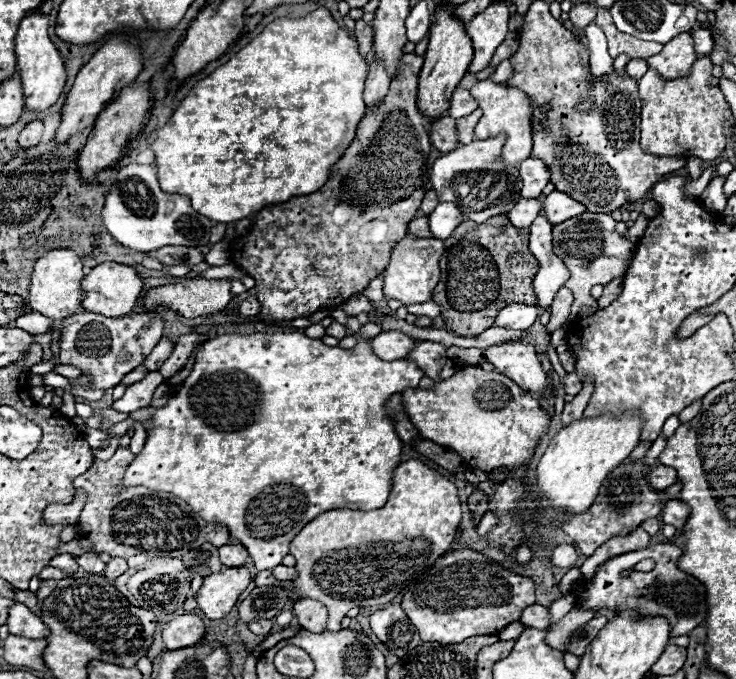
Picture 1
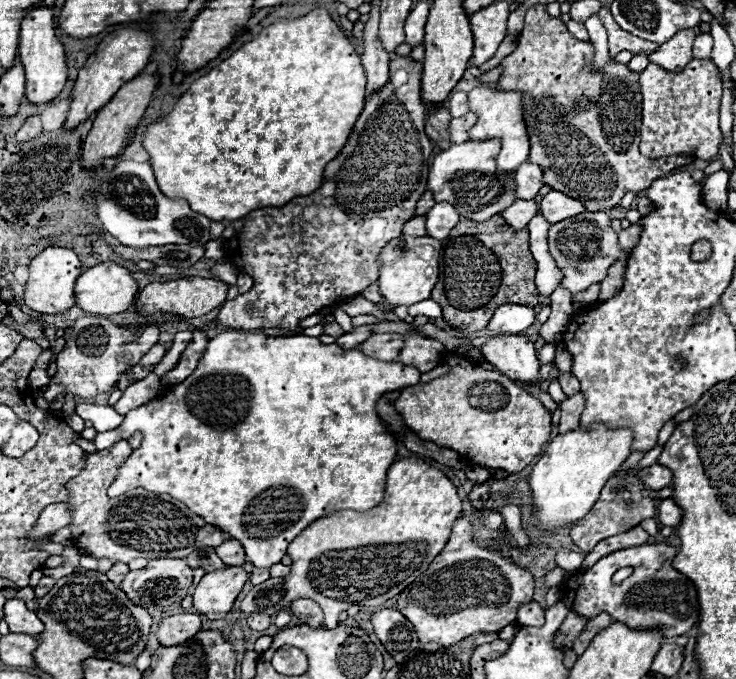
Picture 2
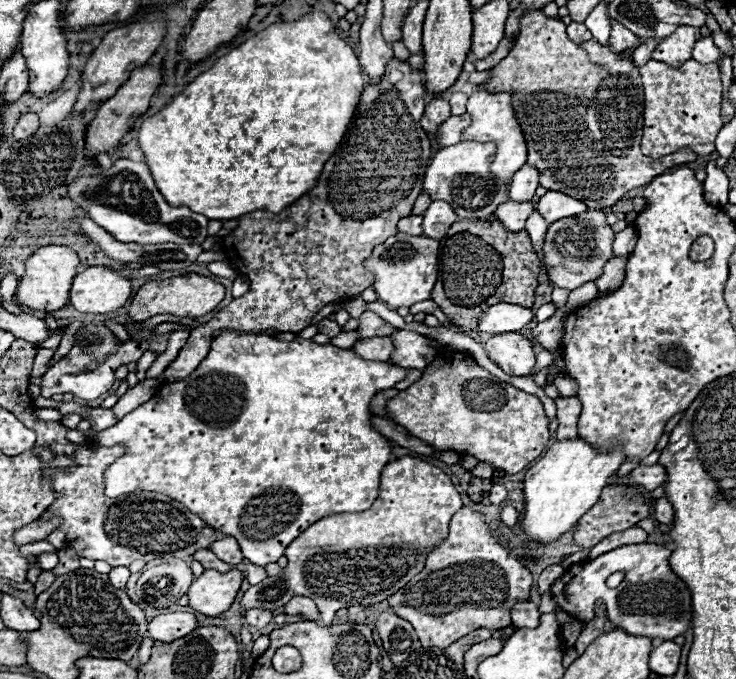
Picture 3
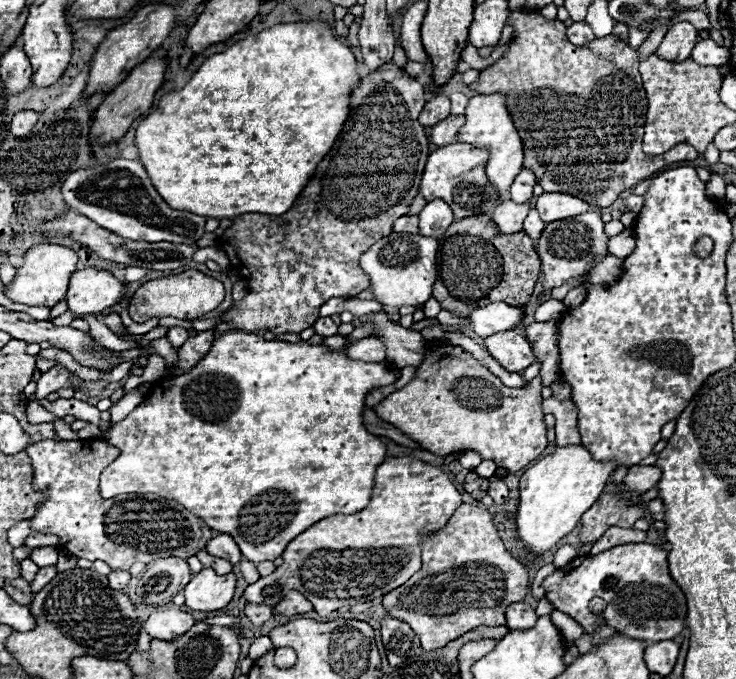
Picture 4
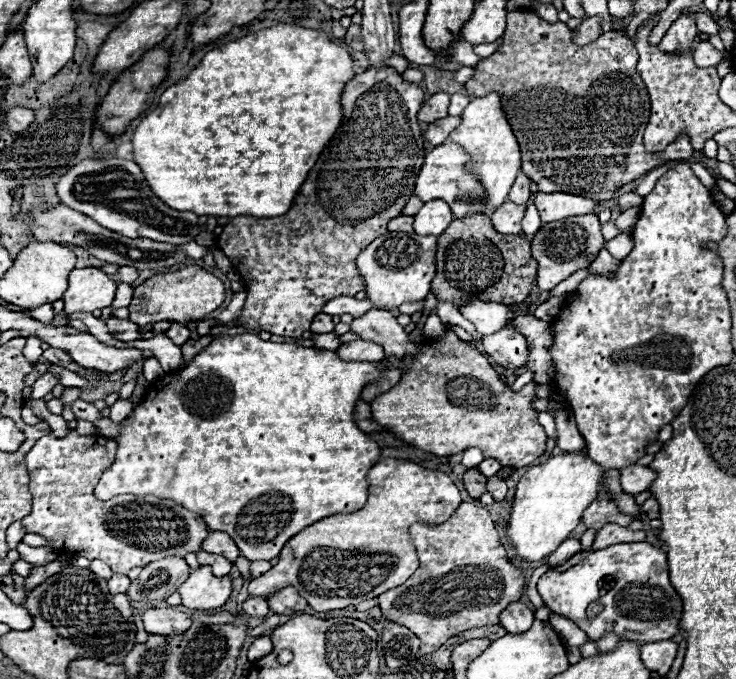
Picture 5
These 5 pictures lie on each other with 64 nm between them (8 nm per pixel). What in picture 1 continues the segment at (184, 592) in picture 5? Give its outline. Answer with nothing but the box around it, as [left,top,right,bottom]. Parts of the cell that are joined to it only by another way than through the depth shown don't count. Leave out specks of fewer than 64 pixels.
[196,566,252,620]

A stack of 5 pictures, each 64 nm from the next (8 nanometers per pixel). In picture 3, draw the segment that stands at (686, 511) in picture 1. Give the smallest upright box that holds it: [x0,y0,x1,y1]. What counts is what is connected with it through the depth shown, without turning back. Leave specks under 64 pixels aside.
[652,498,674,524]

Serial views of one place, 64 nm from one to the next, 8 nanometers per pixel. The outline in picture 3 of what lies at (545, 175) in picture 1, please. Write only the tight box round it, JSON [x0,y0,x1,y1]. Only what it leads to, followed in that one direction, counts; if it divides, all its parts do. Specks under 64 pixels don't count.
[510,164,540,202]

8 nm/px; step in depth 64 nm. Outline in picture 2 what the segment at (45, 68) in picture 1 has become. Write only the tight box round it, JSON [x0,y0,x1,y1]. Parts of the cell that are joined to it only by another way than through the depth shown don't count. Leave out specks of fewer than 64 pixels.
[18,6,66,104]

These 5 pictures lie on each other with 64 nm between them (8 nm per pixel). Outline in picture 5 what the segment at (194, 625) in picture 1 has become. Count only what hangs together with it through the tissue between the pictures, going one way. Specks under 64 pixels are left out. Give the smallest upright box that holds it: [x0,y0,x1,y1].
[144,608,192,636]

